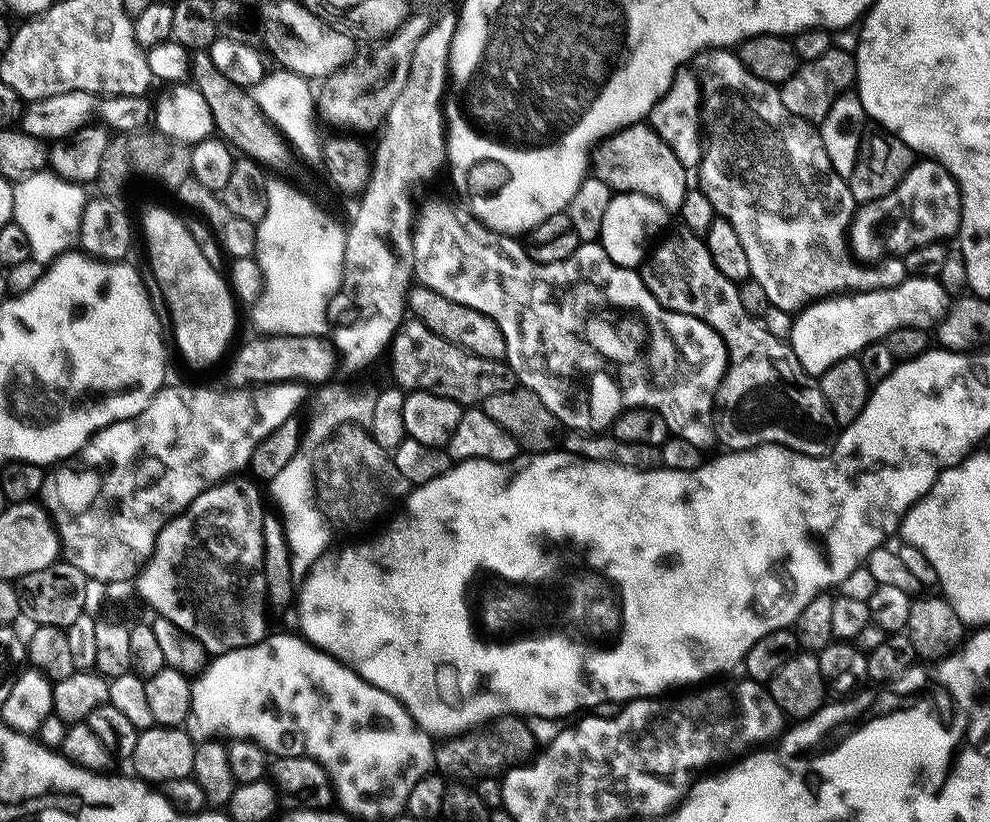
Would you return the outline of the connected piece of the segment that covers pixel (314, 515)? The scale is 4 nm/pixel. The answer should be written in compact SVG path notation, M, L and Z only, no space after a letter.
M304 450L297 452L296 456L290 458L290 462L286 462L286 466L282 466L280 473L270 481L272 500L280 511L278 519L284 527L288 549L292 555L290 558L292 574L297 578L307 576L317 560L330 548L328 544L330 521L323 507L318 503L314 460L311 455L307 456L306 452Z

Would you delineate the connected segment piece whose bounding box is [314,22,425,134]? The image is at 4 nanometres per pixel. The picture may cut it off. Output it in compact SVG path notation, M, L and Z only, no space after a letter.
M409 22L394 36L387 37L383 42L377 43L372 57L365 64L353 62L347 68L333 72L323 81L324 89L318 92L314 104L318 109L318 116L336 128L349 128L349 133L364 134L360 132L375 133L384 124L390 106L402 94L402 86L406 86L406 78L410 74L412 51L425 30L423 23Z

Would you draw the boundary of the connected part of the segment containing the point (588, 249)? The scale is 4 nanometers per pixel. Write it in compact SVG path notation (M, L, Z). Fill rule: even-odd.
M432 200L432 201L430 201L430 202L429 202L429 204L428 204L428 205L426 205L426 206L425 206L425 208L424 208L424 209L422 209L422 210L421 210L421 212L420 212L420 213L419 213L419 212L418 212L418 211L417 211L417 212L416 212L416 213L415 213L415 216L414 216L414 227L413 227L413 230L412 230L412 236L413 236L413 250L414 250L414 266L413 266L413 270L414 270L414 272L415 272L415 279L416 279L416 280L417 280L417 281L419 281L419 283L420 283L420 284L421 284L421 285L423 285L423 287L425 287L425 288L429 288L429 289L430 289L430 290L434 290L434 291L435 291L435 292L437 292L437 293L438 293L438 294L442 294L442 298L450 298L450 302L462 302L462 306L470 306L470 310L478 310L478 311L479 311L479 312L481 312L481 313L482 313L482 314L486 314L486 315L487 315L487 316L489 316L489 317L490 317L490 318L494 318L494 322L498 322L498 330L502 330L502 338L506 338L506 350L507 350L507 351L508 351L508 355L507 355L507 357L506 357L506 363L508 363L508 365L510 365L510 367L512 367L512 369L513 369L513 370L514 370L514 374L515 374L515 375L516 375L516 379L517 379L517 381L519 381L519 383L520 383L520 384L521 384L521 385L523 385L523 387L525 387L525 388L528 388L528 389L530 389L530 391L532 391L532 392L533 392L533 393L534 393L534 394L538 394L538 398L542 398L542 402L546 402L546 406L550 406L550 410L551 410L551 411L552 411L552 413L553 413L553 414L554 414L554 415L556 415L556 416L557 416L557 418L559 418L559 419L560 419L560 423L561 423L561 425L563 425L563 427L564 427L564 428L565 428L565 429L568 429L568 430L575 430L575 431L577 431L577 432L590 432L590 433L593 433L593 434L600 434L600 433L603 433L603 432L604 432L604 431L605 431L605 430L608 430L608 429L611 429L611 426L612 426L612 424L613 424L613 423L614 423L614 421L616 421L616 417L617 417L617 416L619 416L619 415L620 415L620 413L622 413L622 412L625 412L625 411L626 411L626 409L627 409L627 408L652 408L652 409L653 409L653 410L655 410L655 412L657 412L657 413L658 413L658 414L662 414L662 418L666 418L666 426L667 426L667 427L668 427L668 430L669 430L669 433L671 433L671 435L674 435L674 436L677 436L677 437L678 437L678 438L686 438L686 442L694 442L694 446L698 446L698 447L699 447L699 448L702 448L702 449L705 449L705 450L708 450L708 449L711 449L711 448L710 448L710 446L711 446L711 444L713 444L713 445L715 445L715 444L716 444L716 443L717 443L717 439L716 439L716 429L715 429L715 427L714 427L714 397L715 397L715 395L716 395L716 391L717 391L717 390L718 390L718 386L719 386L719 385L720 385L720 379L722 379L722 378L723 378L723 376L724 376L724 372L725 372L725 371L726 371L726 370L727 370L727 369L728 369L728 364L710 364L710 360L708 360L708 354L710 354L710 352L708 352L708 350L710 350L710 348L708 348L708 338L706 338L706 336L704 336L704 334L706 334L706 332L709 332L709 330L710 330L710 329L712 329L712 328L711 328L711 327L710 327L710 326L706 326L706 322L702 322L702 321L701 321L701 320L699 320L699 319L698 319L698 318L690 318L690 317L689 317L689 316L687 316L687 318L682 318L682 314L680 314L680 318L676 318L676 312L671 312L671 311L670 311L670 310L666 310L666 309L665 309L665 308L664 308L664 309L662 309L662 310L661 310L661 311L660 311L660 312L658 312L658 322L656 322L656 312L654 312L654 310L656 310L656 307L658 307L658 306L654 306L654 304L652 304L652 302L650 302L650 298L648 298L648 296L646 296L646 290L642 290L642 285L643 285L643 284L644 284L644 283L643 283L643 282L642 282L642 278L641 278L641 277L640 277L640 274L639 274L639 271L637 271L637 269L634 269L634 268L623 268L623 267L622 267L622 266L618 266L618 265L617 265L617 264L616 264L616 263L615 263L615 262L613 262L613 260L612 260L612 259L611 259L611 258L609 258L609 256L608 256L608 255L607 255L607 254L606 254L606 250L605 250L605 249L604 249L604 248L603 248L603 247L602 247L602 246L601 246L601 245L600 245L600 244L599 244L599 242L584 242L584 243L581 243L581 245L580 245L580 247L579 247L579 248L576 248L576 249L575 249L575 250L574 250L574 254L570 254L570 258L566 258L566 259L565 259L565 260L563 260L563 261L562 261L562 262L550 262L550 263L549 263L549 264L536 264L536 263L535 263L535 262L534 262L534 258L530 258L530 254L529 254L529 253L528 253L528 251L526 251L526 250L525 250L525 249L524 249L524 246L523 246L523 243L521 243L521 241L520 241L520 240L519 240L519 239L517 239L517 237L516 237L516 236L515 236L515 235L512 235L512 234L505 234L505 233L502 233L502 232L495 232L495 231L494 231L494 230L490 230L490 229L489 229L489 228L488 228L488 227L486 227L486 225L485 225L485 224L482 224L482 223L480 223L480 221L479 221L479 220L473 220L473 219L471 219L471 218L469 218L469 217L468 217L468 216L467 216L467 215L464 215L464 216L460 216L460 212L459 212L459 210L458 210L458 209L456 209L456 208L455 208L455 206L454 206L454 205L452 205L452 204L447 204L447 202L446 202L446 201L444 201L444 200ZM634 298L648 298L648 302L646 302L646 306L648 306L648 312L644 312L644 310L640 310L640 308L630 308L630 306L626 306L626 304L638 304L638 302L626 302L626 300L634 300ZM640 314L648 314L648 318L646 318L646 320L644 320L644 322L640 322ZM648 322L650 322L650 324L652 324L652 326L654 326L654 328L652 328L652 348L654 348L654 350L656 350L656 352L658 352L658 354L660 354L660 352L668 352L668 356L670 356L670 360L660 360L660 362L662 362L662 364L646 364L646 356L648 356L648 352L646 352L646 354L634 354L634 356L632 356L632 354L630 354L630 352L632 352L632 348L630 348L630 346L632 346L632 344L634 344L634 346L636 346L636 344L638 344L638 346L644 346L644 326L646 326L646 324L648 324ZM674 358L690 358L690 364L682 364L682 362L674 362Z

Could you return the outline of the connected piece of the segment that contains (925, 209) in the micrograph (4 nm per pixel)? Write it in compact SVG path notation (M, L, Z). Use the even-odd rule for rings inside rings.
M920 158L913 163L906 178L902 178L902 182L898 182L898 186L890 194L857 207L852 213L851 223L846 228L846 244L851 255L868 266L875 265L888 257L904 258L916 248L948 242L951 236L953 239L960 230L961 210L960 191L954 178L946 170L946 166L942 166L936 160Z

